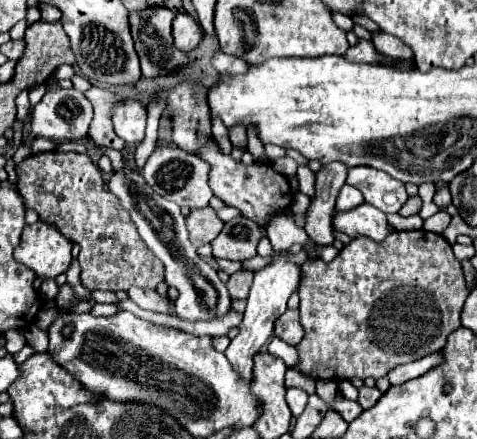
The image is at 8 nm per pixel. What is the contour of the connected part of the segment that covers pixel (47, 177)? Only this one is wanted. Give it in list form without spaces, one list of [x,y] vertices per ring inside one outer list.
[[[36,153],[26,157],[16,165],[18,173],[18,193],[22,195],[28,209],[34,209],[42,221],[58,225],[70,241],[80,243],[80,283],[92,289],[106,291],[126,291],[128,287],[156,289],[164,281],[164,265],[148,253],[144,241],[136,233],[128,211],[116,201],[116,195],[104,189],[100,169],[92,163],[88,155],[82,153]]]

